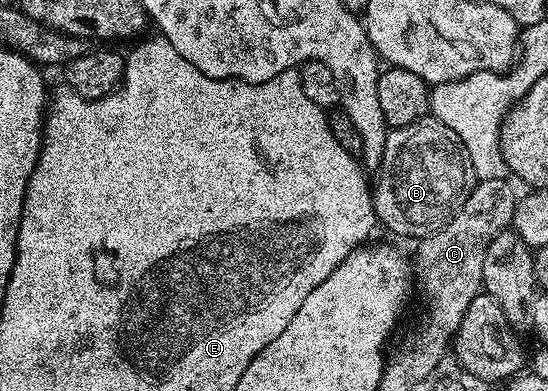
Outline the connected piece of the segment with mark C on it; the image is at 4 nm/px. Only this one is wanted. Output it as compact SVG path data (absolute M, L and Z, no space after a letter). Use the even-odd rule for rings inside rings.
M488 179L475 182L465 201L459 207L459 212L450 219L448 225L436 233L428 235L417 242L416 257L414 256L414 275L420 281L423 295L430 299L428 323L419 325L416 331L416 349L412 355L406 355L406 363L430 363L435 371L442 366L446 355L448 357L456 329L463 321L464 312L483 290L484 260L488 246L500 232L507 230L512 224L518 193L515 193L511 180Z

